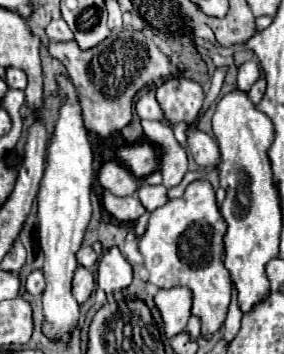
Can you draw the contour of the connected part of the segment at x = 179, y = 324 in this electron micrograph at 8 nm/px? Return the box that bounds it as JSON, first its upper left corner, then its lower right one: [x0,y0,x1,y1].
[155,288,191,338]

